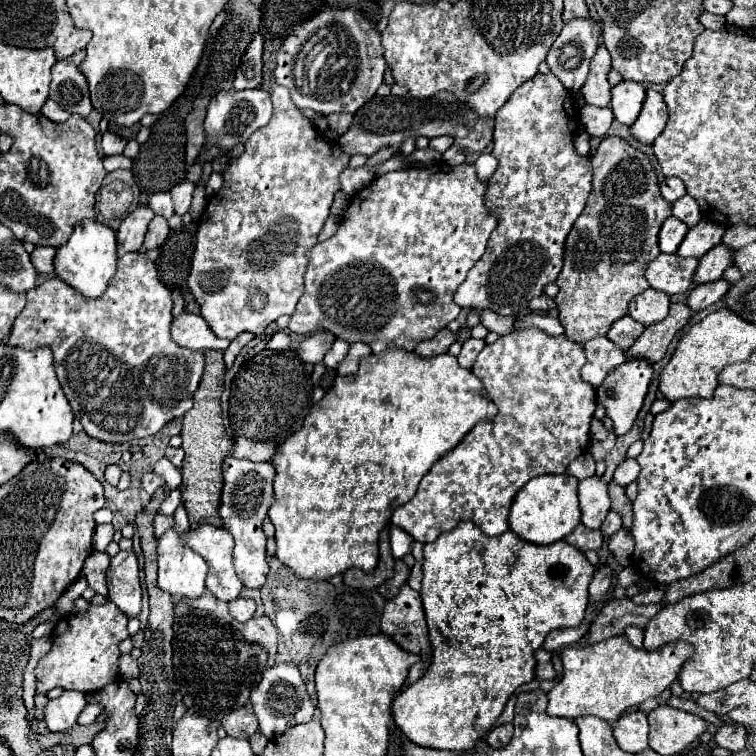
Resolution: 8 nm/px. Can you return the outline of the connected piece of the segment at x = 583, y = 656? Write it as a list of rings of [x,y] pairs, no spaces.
[[[620,635],[596,645],[562,649],[564,675],[556,687],[548,691],[548,715],[576,719],[580,715],[594,715],[614,723],[628,709],[658,697],[678,677],[678,671],[692,655],[692,645],[684,641],[668,643],[658,651],[638,651]]]

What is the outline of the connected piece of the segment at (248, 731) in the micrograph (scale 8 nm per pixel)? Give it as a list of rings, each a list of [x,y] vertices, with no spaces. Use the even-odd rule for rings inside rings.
[[[252,705],[232,709],[228,715],[224,715],[222,727],[232,737],[250,739],[258,731],[258,719],[256,719],[256,715],[252,711]]]

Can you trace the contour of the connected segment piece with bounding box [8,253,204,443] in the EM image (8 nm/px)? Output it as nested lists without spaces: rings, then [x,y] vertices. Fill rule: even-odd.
[[[128,253],[120,257],[114,277],[98,299],[88,299],[76,293],[56,277],[30,289],[26,295],[26,307],[16,317],[8,343],[24,349],[52,347],[58,381],[76,419],[84,425],[84,431],[90,437],[110,443],[136,441],[156,435],[164,425],[182,417],[192,407],[194,391],[204,373],[204,351],[188,351],[172,341],[172,292],[162,285],[156,265],[146,259],[144,253]]]

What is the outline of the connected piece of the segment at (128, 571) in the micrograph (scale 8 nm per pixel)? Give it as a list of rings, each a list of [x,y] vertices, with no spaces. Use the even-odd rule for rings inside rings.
[[[120,551],[110,559],[108,567],[108,599],[128,617],[140,613],[140,577],[134,551]]]

